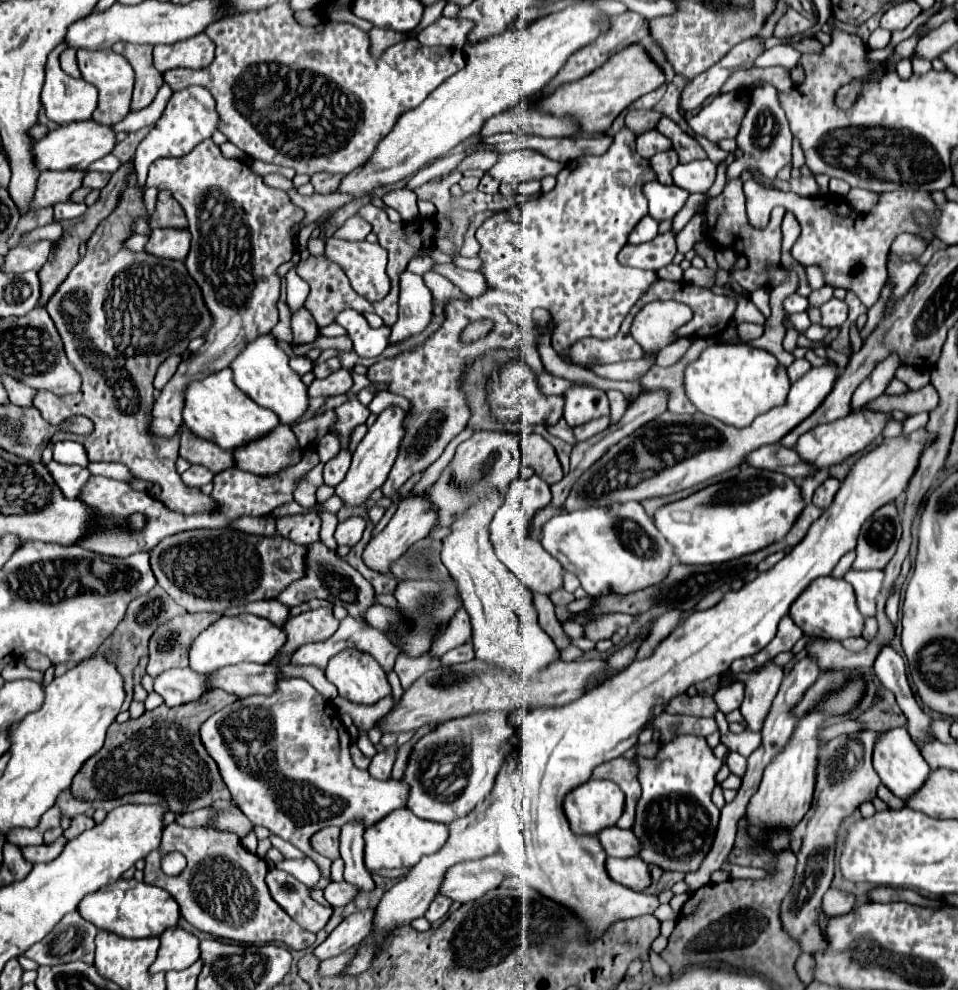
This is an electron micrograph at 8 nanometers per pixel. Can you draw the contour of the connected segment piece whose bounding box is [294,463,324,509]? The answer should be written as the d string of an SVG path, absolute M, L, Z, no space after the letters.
M318 463L312 471L308 471L298 481L298 485L294 489L294 501L304 509L312 509L316 505L316 489L324 483L322 481L322 467L324 467L324 463Z

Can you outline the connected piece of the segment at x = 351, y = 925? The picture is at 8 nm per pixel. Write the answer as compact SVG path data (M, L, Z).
M368 907L364 911L356 911L356 913L348 915L328 935L328 939L314 949L314 955L318 955L318 959L334 957L334 955L358 945L358 941L362 941L366 937L366 933L372 931L372 927L374 927L374 909Z

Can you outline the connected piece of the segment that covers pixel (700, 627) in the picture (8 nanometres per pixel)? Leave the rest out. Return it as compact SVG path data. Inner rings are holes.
M924 427L910 433L900 435L894 439L882 439L874 449L864 453L846 479L842 481L832 505L820 515L818 521L812 523L806 537L772 569L762 571L754 581L746 583L740 591L730 591L722 597L722 601L706 611L694 611L690 613L682 625L670 633L670 637L662 639L660 645L654 649L654 653L646 659L634 661L626 671L618 673L614 679L602 683L598 689L582 695L578 701L568 703L564 707L546 707L546 709L534 709L526 717L512 713L510 723L516 729L516 739L520 741L520 761L518 769L512 775L518 779L518 801L516 809L524 823L524 839L526 839L526 879L532 889L536 889L540 895L548 897L550 901L570 909L586 927L586 937L602 937L610 925L622 919L640 917L646 913L654 913L654 909L660 905L658 899L650 893L638 893L632 889L626 889L610 879L606 873L604 861L606 851L602 849L598 837L588 835L574 835L570 831L568 819L564 815L564 797L570 793L570 789L576 789L578 785L586 783L592 775L592 769L608 759L616 759L624 755L630 747L638 743L640 731L660 713L664 713L664 705L674 699L676 695L686 693L690 685L696 685L700 681L706 681L712 675L722 675L730 669L732 661L740 657L750 657L764 649L776 633L776 627L784 615L788 615L790 605L794 599L806 589L806 585L822 575L830 575L840 557L856 547L856 539L860 533L862 523L882 505L896 501L908 487L908 481L912 479L920 455L924 447L934 441L934 433L928 433Z

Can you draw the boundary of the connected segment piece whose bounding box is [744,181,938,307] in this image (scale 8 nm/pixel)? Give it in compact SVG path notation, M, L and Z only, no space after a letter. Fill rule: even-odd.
M754 181L744 183L744 193L746 193L746 213L749 222L756 228L764 228L768 224L765 218L770 216L776 205L782 205L784 209L792 211L802 227L802 233L792 247L792 257L804 267L806 265L820 267L826 285L834 289L842 287L846 291L854 291L866 307L872 307L878 301L884 281L888 279L886 261L892 241L900 233L918 235L926 243L934 239L934 229L926 229L918 225L914 219L916 209L930 217L938 217L938 205L932 201L932 195L926 191L920 193L920 191L898 189L892 193L880 193L878 203L868 213L856 211L846 199L836 195L800 197L796 193L764 189Z

